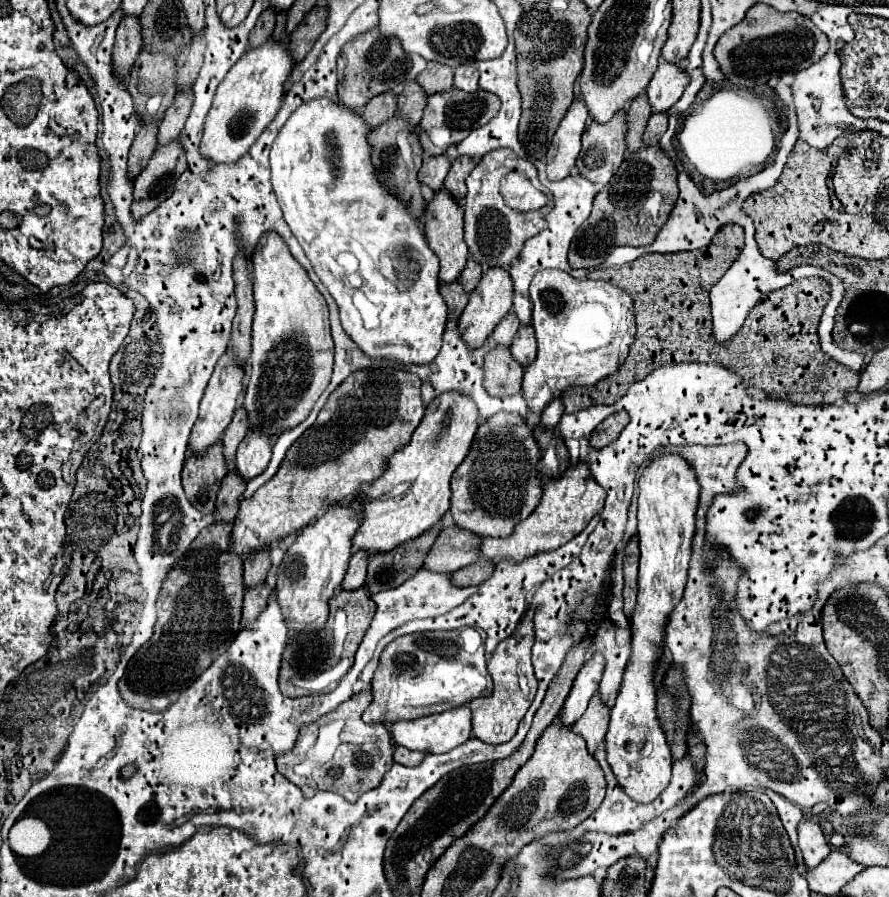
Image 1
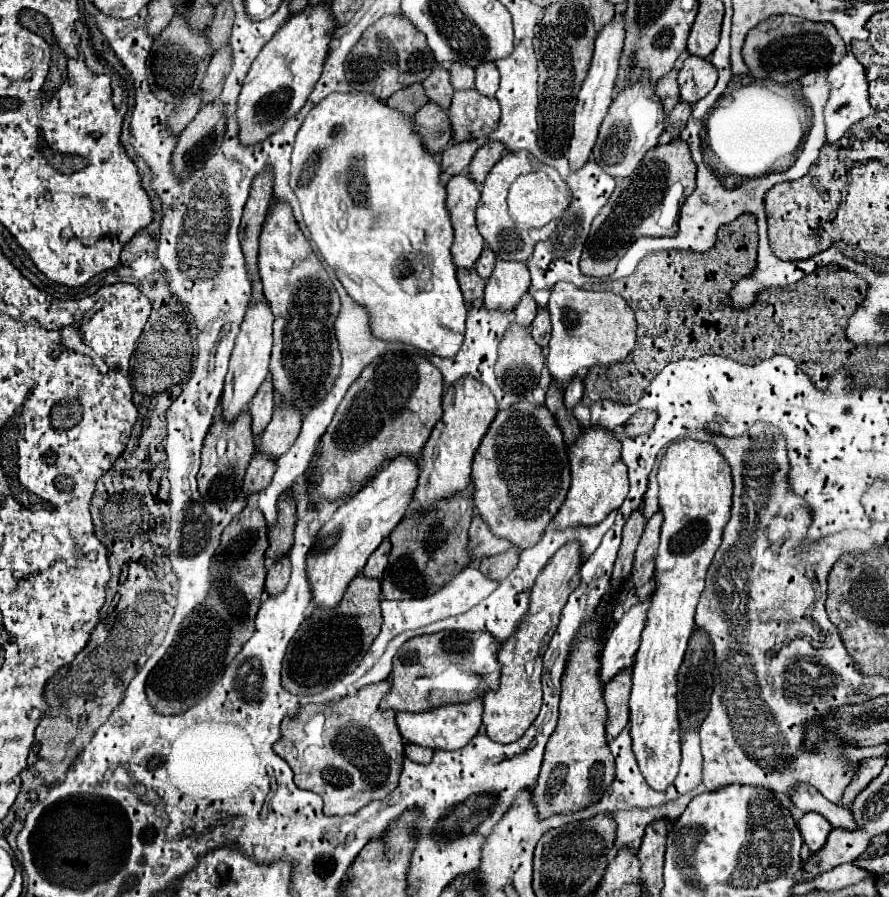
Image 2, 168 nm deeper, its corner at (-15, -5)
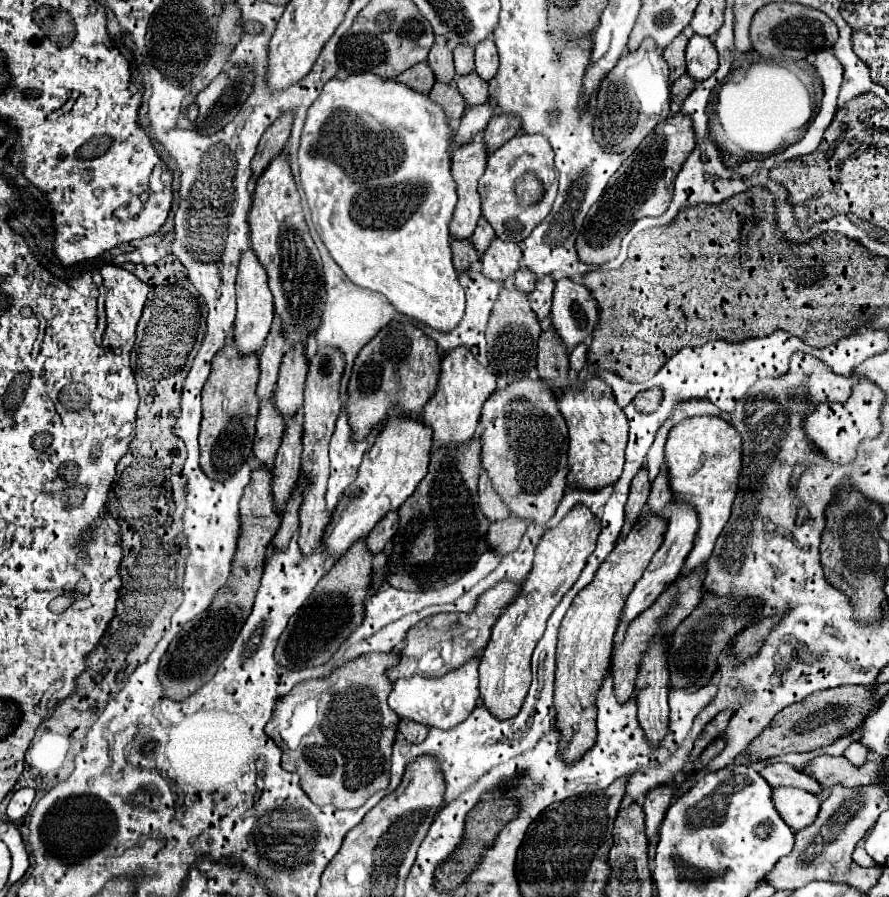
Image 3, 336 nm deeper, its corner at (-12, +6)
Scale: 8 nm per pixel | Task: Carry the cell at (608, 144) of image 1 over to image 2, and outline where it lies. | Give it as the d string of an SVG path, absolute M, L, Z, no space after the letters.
M642 76L642 80L638 80L632 88L620 92L612 100L612 106L608 108L608 114L598 132L598 142L594 146L594 162L616 180L630 176L644 158L644 154L656 146L656 140L664 126L666 122L662 104L654 94L654 86L650 84L650 80Z

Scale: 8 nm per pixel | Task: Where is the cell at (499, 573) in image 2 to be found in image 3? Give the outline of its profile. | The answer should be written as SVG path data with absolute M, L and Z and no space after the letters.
M509 515L505 521L491 523L487 543L497 553L511 553L519 547L519 541L527 529L527 521L521 521L519 517Z

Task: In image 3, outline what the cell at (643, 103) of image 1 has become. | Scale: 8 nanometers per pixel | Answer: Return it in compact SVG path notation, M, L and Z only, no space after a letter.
M679 33L669 47L665 47L663 51L663 57L667 59L669 63L669 69L671 69L671 81L675 81L677 77L681 77L685 71L687 71L687 65L685 65L685 47L687 47L687 37L685 33Z

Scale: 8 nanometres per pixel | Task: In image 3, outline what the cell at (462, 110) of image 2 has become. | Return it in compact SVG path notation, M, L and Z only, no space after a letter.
M475 71L469 75L457 75L455 83L467 105L481 105L489 99L489 85Z

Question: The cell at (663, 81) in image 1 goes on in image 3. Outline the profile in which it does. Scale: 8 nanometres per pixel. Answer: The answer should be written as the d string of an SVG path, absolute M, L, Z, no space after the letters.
M693 35L687 45L687 73L701 81L717 71L717 49L709 37Z

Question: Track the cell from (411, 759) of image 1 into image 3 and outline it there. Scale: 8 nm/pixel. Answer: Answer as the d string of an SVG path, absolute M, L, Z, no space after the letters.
M401 719L399 721L399 731L403 733L403 737L411 743L421 743L425 737L427 737L427 727L421 725L421 723L415 723L415 721L405 721Z

